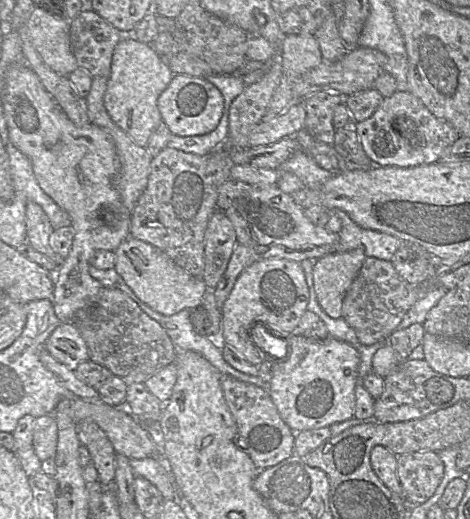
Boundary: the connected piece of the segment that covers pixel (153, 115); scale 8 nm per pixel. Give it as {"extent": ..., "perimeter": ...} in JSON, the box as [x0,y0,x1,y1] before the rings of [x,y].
{"extent":[104,34,174,147],"perimeter":[[[134,34],[124,35],[116,46],[104,105],[115,124],[138,146],[147,147],[149,139],[161,123],[158,98],[174,76],[165,58],[153,49],[152,44],[140,42],[134,38]]]}

